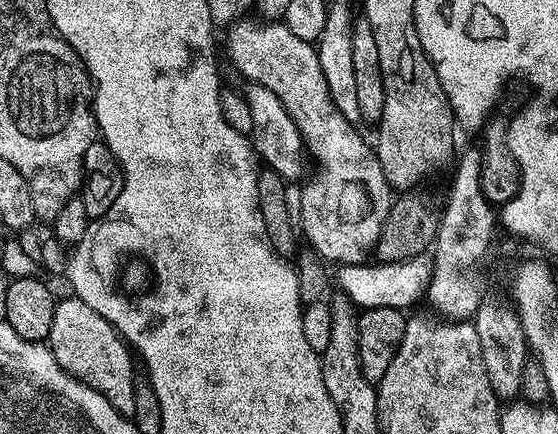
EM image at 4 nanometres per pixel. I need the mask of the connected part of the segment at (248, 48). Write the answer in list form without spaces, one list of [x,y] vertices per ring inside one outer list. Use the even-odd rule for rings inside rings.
[[[243,16],[230,23],[227,30],[227,54],[239,74],[248,78],[248,83],[269,88],[281,104],[285,104],[285,112],[297,124],[303,145],[310,157],[319,164],[323,171],[301,192],[301,234],[307,237],[312,251],[318,254],[324,263],[339,266],[358,266],[364,261],[366,254],[375,249],[381,236],[381,228],[391,211],[393,187],[385,180],[385,172],[375,155],[372,143],[366,142],[355,131],[356,127],[338,110],[337,103],[329,92],[329,84],[325,80],[325,72],[319,63],[318,49],[312,43],[300,40],[289,32],[287,23],[282,20],[260,20],[258,17]]]

